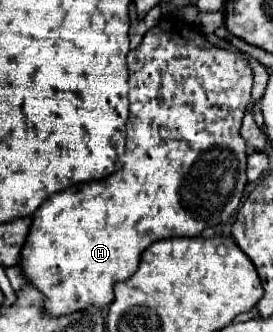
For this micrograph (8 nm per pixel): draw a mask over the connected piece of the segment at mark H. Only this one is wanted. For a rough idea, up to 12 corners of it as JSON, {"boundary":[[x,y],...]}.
{"boundary":[[185,23],[127,55],[125,163],[21,249],[47,315],[239,209],[253,71]]}

